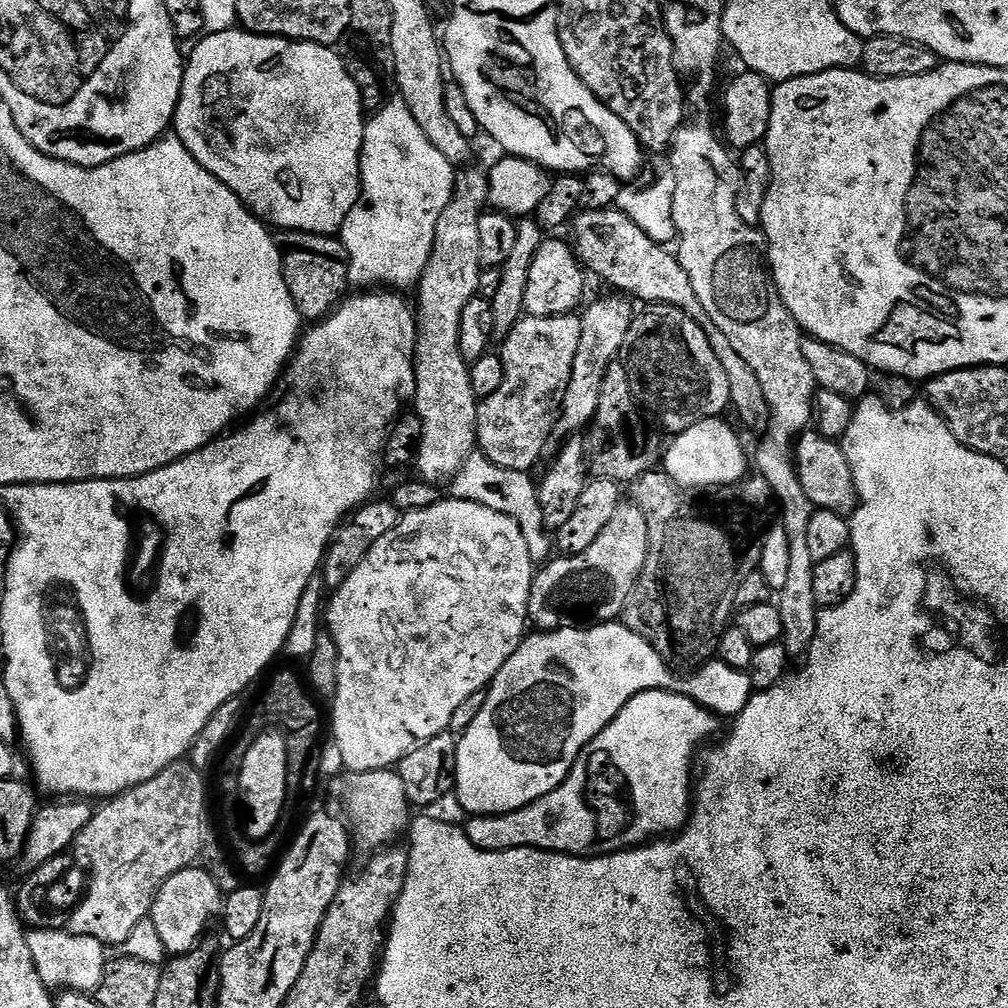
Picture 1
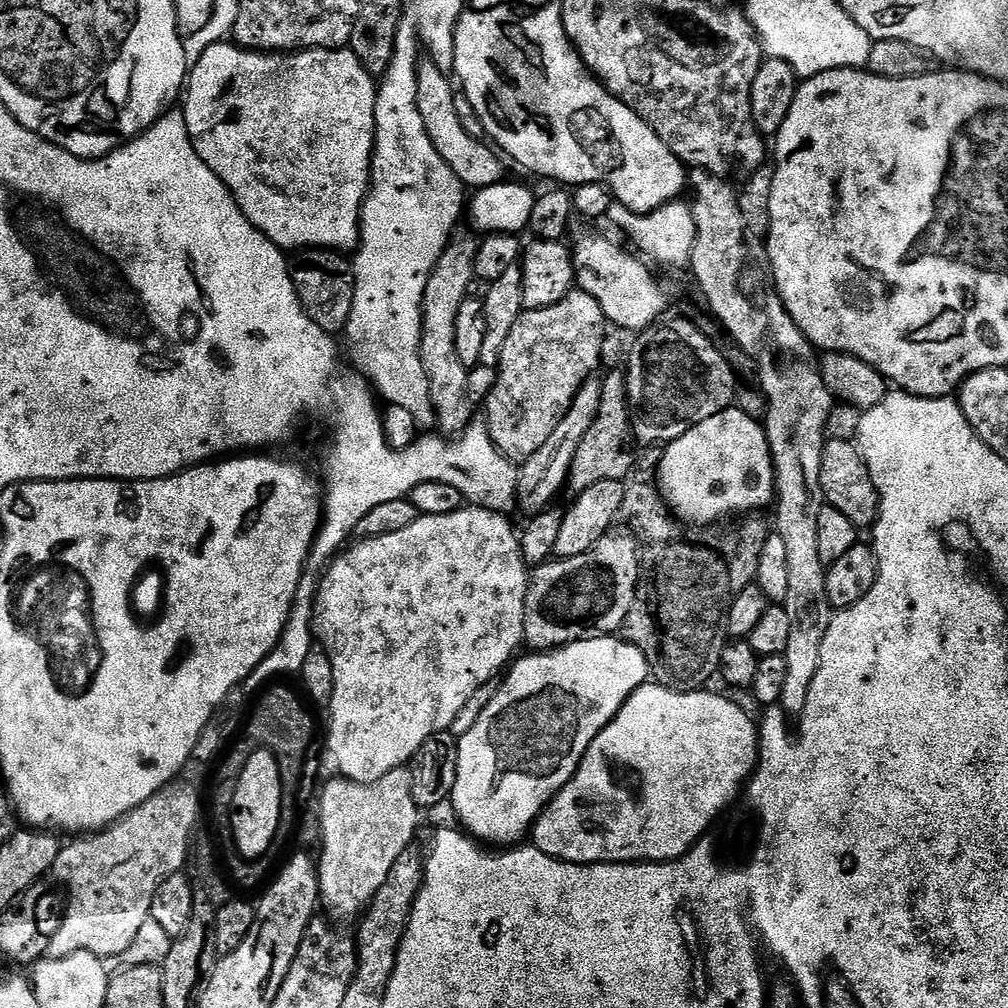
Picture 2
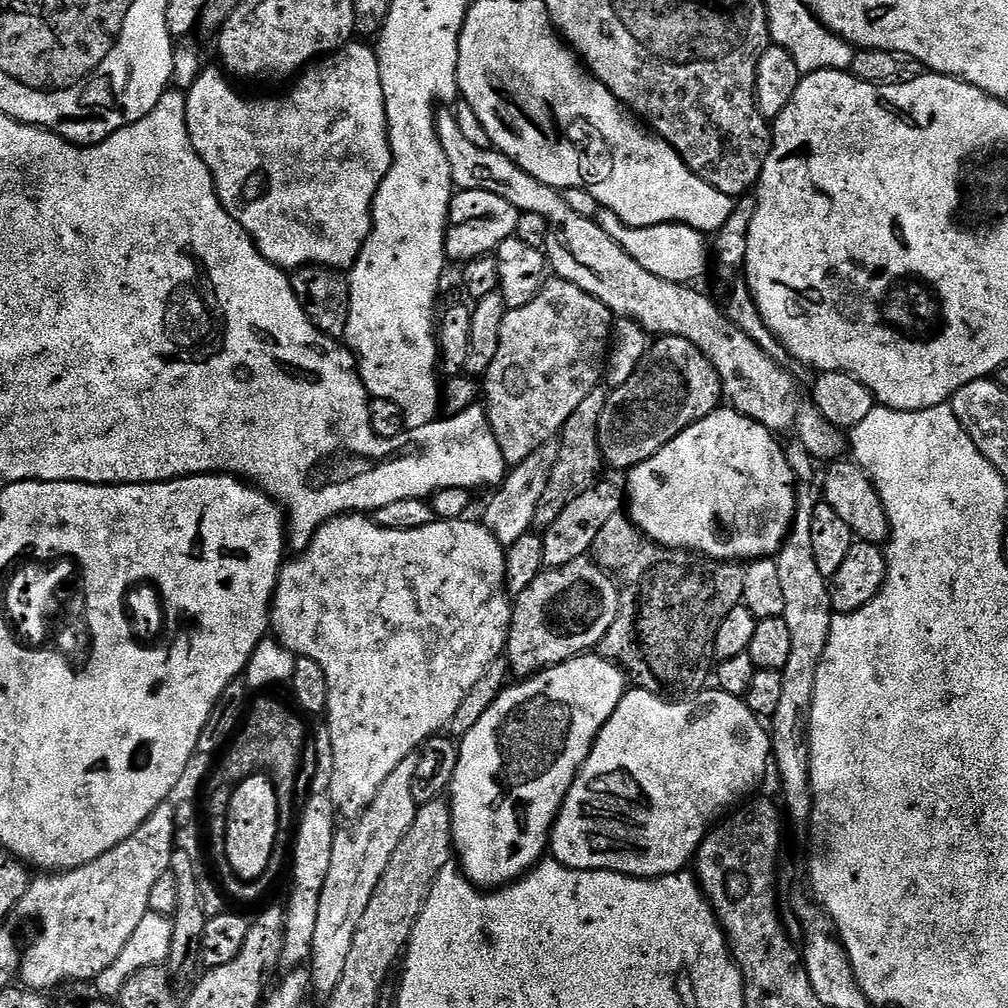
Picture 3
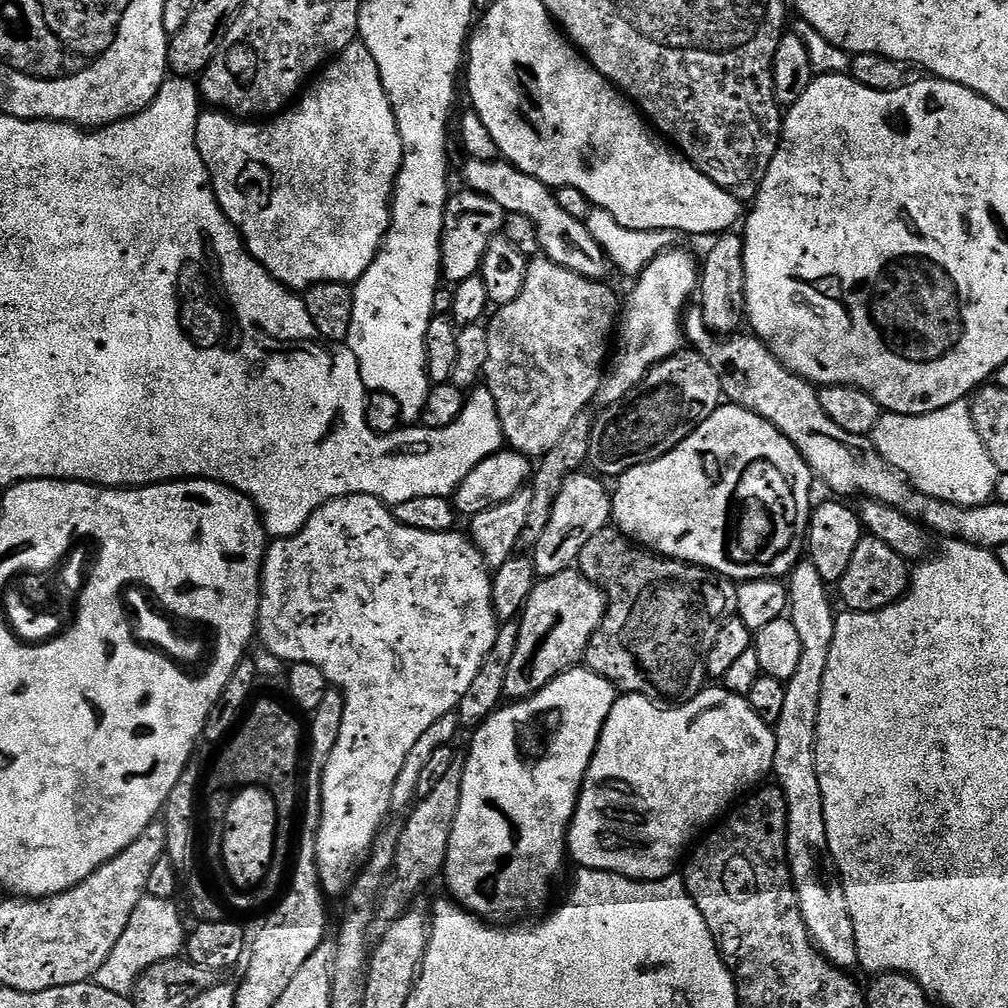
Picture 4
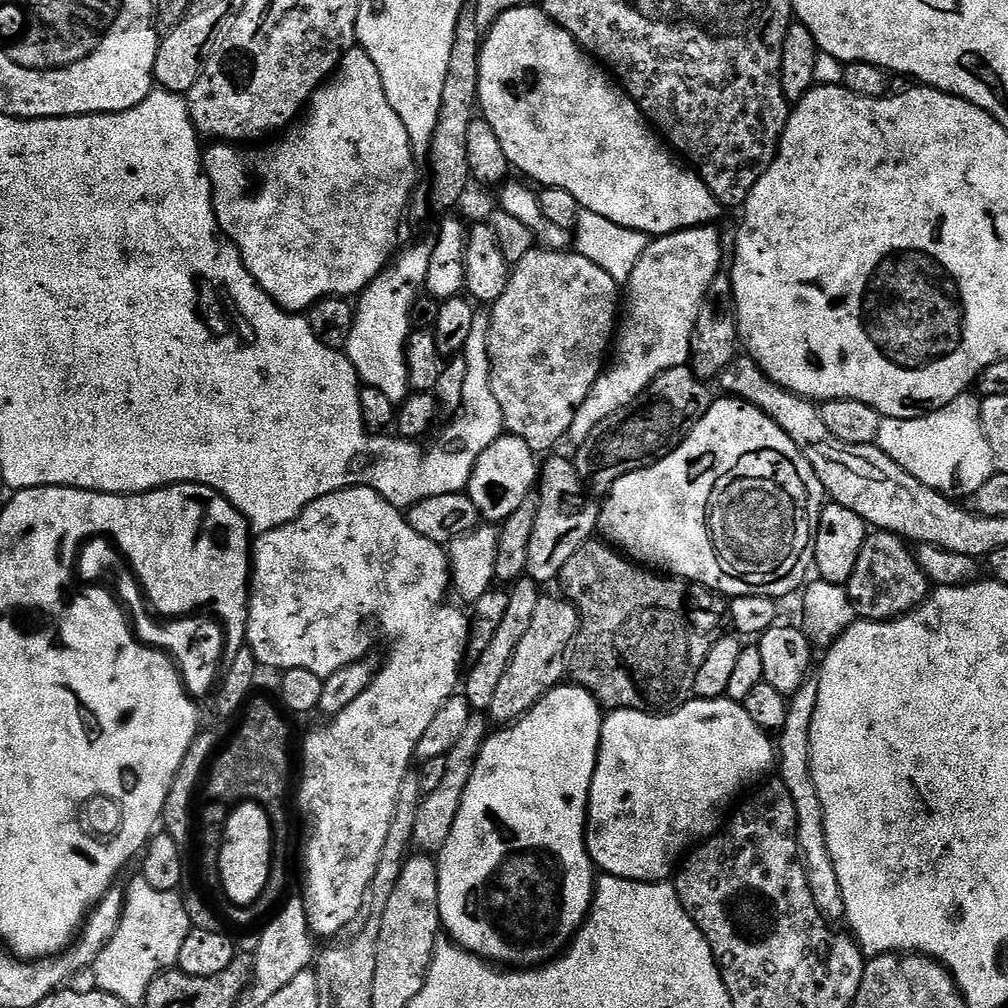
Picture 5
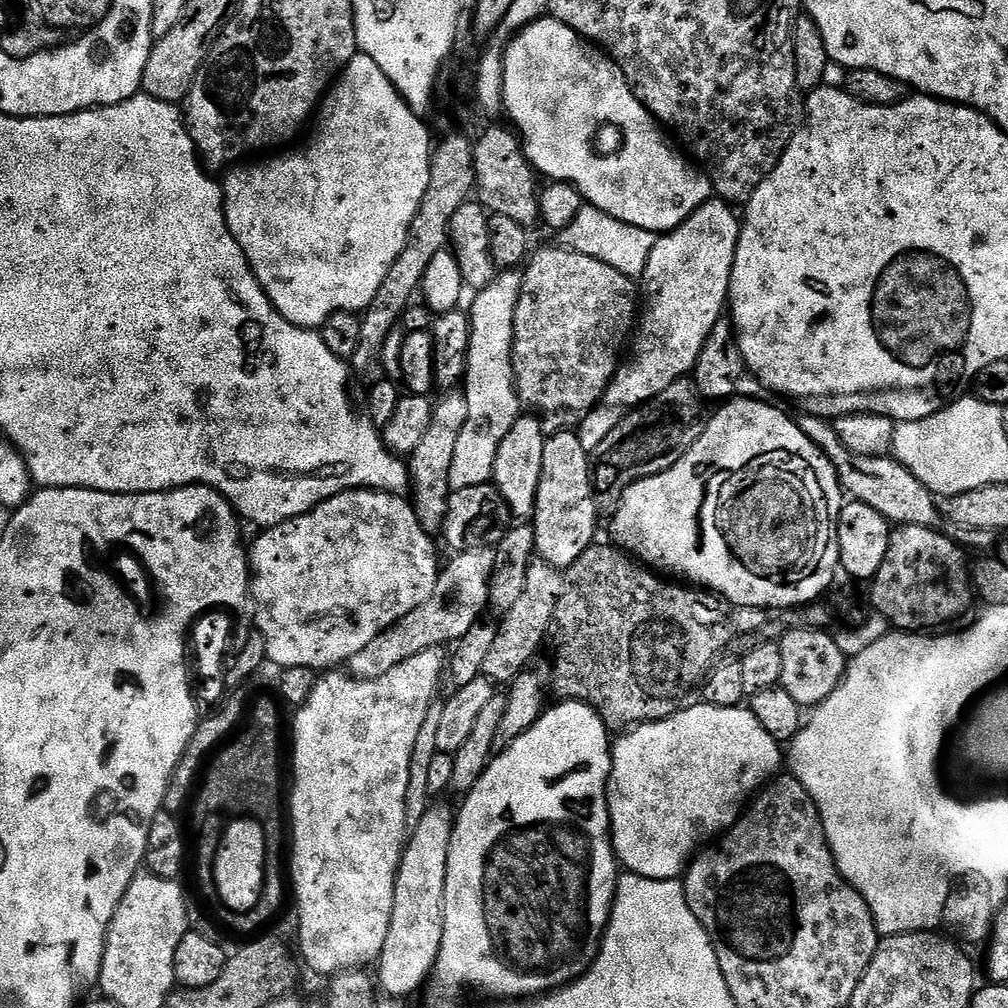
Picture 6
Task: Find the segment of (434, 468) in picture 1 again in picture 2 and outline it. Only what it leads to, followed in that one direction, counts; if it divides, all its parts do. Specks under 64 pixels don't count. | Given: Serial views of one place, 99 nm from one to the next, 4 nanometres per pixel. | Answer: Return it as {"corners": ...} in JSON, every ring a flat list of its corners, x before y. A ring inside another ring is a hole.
{"corners":[[453,239,444,247,444,252,438,258,430,278,426,282,426,294,422,302,422,336,420,338,420,357,422,358,422,370,426,372,426,378,430,384,430,398,432,399,432,409,436,411,436,423,439,431,444,434,459,434,473,423,474,405,468,399,466,390,466,378,468,369,462,366,458,359,458,352,454,350,454,318,458,316,458,306,469,299,468,287,474,284,472,270,474,268,474,254,476,253,477,241]]}

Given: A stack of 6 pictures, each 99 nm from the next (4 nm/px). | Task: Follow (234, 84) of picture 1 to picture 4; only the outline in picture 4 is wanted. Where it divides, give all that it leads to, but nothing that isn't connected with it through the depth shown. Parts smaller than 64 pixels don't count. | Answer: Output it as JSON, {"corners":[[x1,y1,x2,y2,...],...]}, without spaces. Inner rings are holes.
{"corners":[[363,42,352,44,331,61,307,92,308,96,301,95,287,110,263,122,245,122,223,110,201,111,196,127,198,154,202,154,202,162,208,171,210,186,214,190,221,210,240,233,240,237,248,247,248,253,271,274,276,283,293,290,307,290,313,288,315,284,326,282,352,286,362,278,362,274,366,274,366,270,370,270,374,258,380,253,384,235,392,225,392,194,396,190,396,179,404,161,404,143,396,125,392,103,378,74,378,62,374,62,374,54,370,54,370,50]]}

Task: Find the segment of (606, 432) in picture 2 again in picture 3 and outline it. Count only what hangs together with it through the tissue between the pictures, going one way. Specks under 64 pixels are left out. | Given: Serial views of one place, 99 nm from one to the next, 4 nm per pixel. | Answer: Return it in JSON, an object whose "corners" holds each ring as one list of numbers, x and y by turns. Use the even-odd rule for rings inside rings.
{"corners":[[604,386,590,390,590,394,586,394,586,399,579,404,578,410,570,414,564,431,560,433,558,462,554,462,554,470,550,470,550,483,546,485,546,490,538,502,538,510,534,514,534,525,537,529,554,526,558,514,562,514,562,510,566,510,566,506,570,506,570,502,574,502,574,498,578,498,578,494,582,494,585,488,599,477,596,475,599,474,600,468,605,467,604,455,600,452,598,424,602,422,608,393,609,389]]}

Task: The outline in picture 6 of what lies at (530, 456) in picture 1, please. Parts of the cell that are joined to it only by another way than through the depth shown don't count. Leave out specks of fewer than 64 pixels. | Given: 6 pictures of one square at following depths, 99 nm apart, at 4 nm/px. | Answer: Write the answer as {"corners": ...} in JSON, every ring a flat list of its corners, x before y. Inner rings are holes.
{"corners":[[555,246,556,248,540,248,529,255,522,268,520,278,520,293,518,304,514,310,514,338,512,339,512,373,516,379,516,395,519,396,521,405,531,410,542,421,543,427,548,430,568,430,579,425,580,421,594,410,604,392,616,377,616,370,620,366,622,353,629,343,634,332,634,325,638,320,638,284,635,279,610,266,606,262,598,262,598,258,590,258,586,254,573,252,571,248]]}

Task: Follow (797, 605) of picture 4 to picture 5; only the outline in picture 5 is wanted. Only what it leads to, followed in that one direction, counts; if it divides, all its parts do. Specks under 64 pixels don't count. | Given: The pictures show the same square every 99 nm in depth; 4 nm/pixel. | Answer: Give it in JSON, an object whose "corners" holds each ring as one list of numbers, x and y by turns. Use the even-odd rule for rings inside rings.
{"corners":[[809,682,788,700,786,726,778,733,778,768,780,764,779,783,790,790,796,806,796,841,800,847,800,858,808,872,808,885,814,894,814,902,818,910,829,922,843,921,846,913,842,890,838,886,838,874,834,870,834,862,830,858,822,798,818,798,818,786,814,786,812,773,812,755,810,754,810,726,814,718,814,710,818,706,818,683]]}

